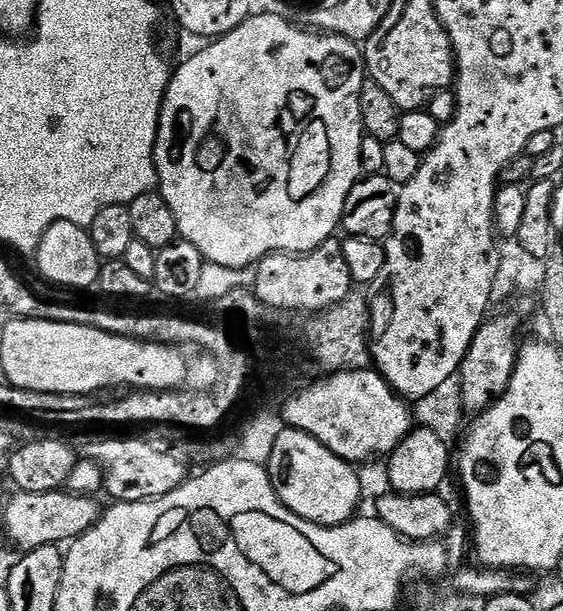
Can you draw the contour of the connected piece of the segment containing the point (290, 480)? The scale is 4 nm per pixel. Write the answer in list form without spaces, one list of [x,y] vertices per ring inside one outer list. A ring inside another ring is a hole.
[[[287,428],[275,440],[267,463],[269,479],[279,500],[295,516],[303,516],[311,524],[342,526],[353,521],[361,502],[361,478],[350,463],[331,452],[315,436],[302,430]]]

